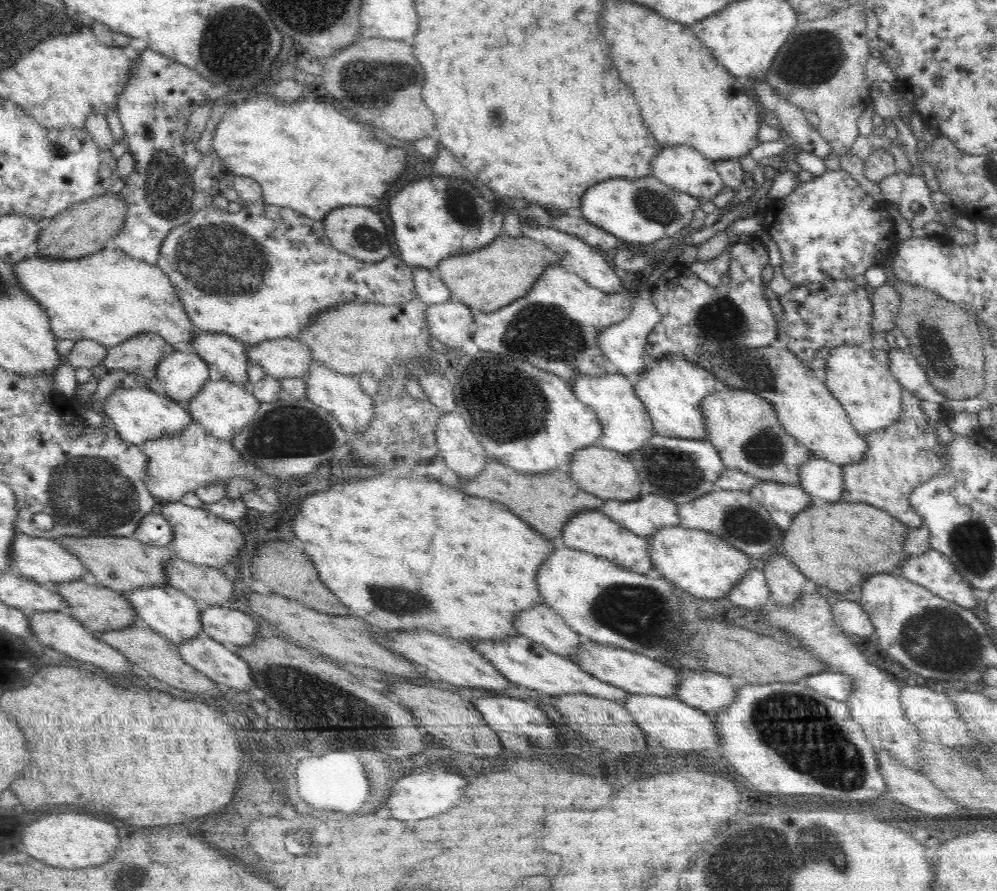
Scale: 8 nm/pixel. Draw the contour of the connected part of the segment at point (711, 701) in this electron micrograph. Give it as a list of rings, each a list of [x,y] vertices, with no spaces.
[[[680,669],[676,698],[713,714],[726,710],[738,698],[739,685],[737,677],[724,673]]]

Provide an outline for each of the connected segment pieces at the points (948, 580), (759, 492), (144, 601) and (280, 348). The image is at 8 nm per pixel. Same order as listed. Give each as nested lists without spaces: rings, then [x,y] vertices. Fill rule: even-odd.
[[[931,549],[921,556],[909,556],[898,566],[897,574],[917,585],[924,586],[925,589],[932,591],[935,595],[963,606],[963,608],[972,609],[972,606],[981,606],[980,600],[972,593],[974,587],[956,571],[956,567],[944,554],[936,550]]]
[[[759,481],[756,486],[750,488],[749,493],[769,512],[780,510],[790,517],[798,516],[814,501],[799,484],[786,485],[772,481]]]
[[[170,585],[164,586],[164,588],[154,586],[124,592],[122,595],[130,601],[140,624],[164,635],[177,645],[190,640],[190,638],[203,635],[200,607],[194,599],[180,589]]]
[[[293,337],[276,338],[276,340],[264,340],[260,344],[246,344],[246,359],[259,364],[266,375],[277,379],[302,377],[312,364],[317,363],[312,359],[311,349],[304,343]]]

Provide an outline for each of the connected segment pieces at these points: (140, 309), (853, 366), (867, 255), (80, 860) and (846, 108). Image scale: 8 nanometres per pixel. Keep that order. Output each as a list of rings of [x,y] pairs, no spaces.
[[[111,246],[96,251],[75,260],[52,260],[45,256],[31,254],[24,260],[14,263],[14,275],[18,283],[26,289],[26,293],[44,307],[50,317],[52,333],[56,338],[78,341],[92,339],[107,347],[122,344],[124,340],[154,332],[159,334],[168,344],[194,342],[197,332],[194,332],[192,321],[176,295],[176,289],[170,282],[170,277],[155,264],[136,260],[123,250]]]
[[[839,346],[821,363],[826,371],[825,385],[840,401],[852,426],[861,434],[886,428],[898,420],[904,409],[903,386],[895,379],[889,365],[882,365],[872,351],[858,346]]]
[[[827,170],[822,176],[815,176],[811,181],[798,184],[798,186],[794,188],[794,192],[790,192],[788,196],[775,199],[773,205],[766,209],[763,231],[767,232],[770,238],[778,245],[781,257],[783,258],[783,263],[781,264],[782,274],[784,277],[790,279],[790,282],[796,283],[797,285],[805,285],[834,278],[852,280],[855,276],[858,276],[858,274],[864,274],[870,266],[882,266],[887,256],[895,249],[898,243],[897,235],[893,231],[893,219],[884,205],[882,199],[866,193],[864,187],[862,187],[854,177],[850,176],[848,172],[844,170]]]
[[[80,812],[48,814],[22,832],[22,844],[26,846],[26,852],[32,858],[56,868],[88,868],[104,864],[116,852],[118,842],[118,832],[108,820]]]
[[[856,3],[838,13],[831,13],[824,18],[797,23],[790,38],[772,64],[772,70],[766,74],[768,84],[786,98],[788,103],[802,108],[805,112],[816,113],[819,121],[816,130],[832,146],[834,154],[848,154],[856,138],[860,136],[858,118],[864,110],[872,105],[867,86],[866,61],[869,58],[868,38],[865,34],[868,5]]]

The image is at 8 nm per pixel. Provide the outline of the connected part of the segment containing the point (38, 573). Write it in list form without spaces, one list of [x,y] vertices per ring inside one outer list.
[[[28,535],[16,536],[12,540],[13,548],[12,562],[10,562],[10,571],[20,576],[28,577],[33,581],[52,585],[56,582],[72,582],[79,580],[85,574],[88,574],[86,565],[73,556],[70,551],[66,551],[56,539],[44,537],[31,537]]]

